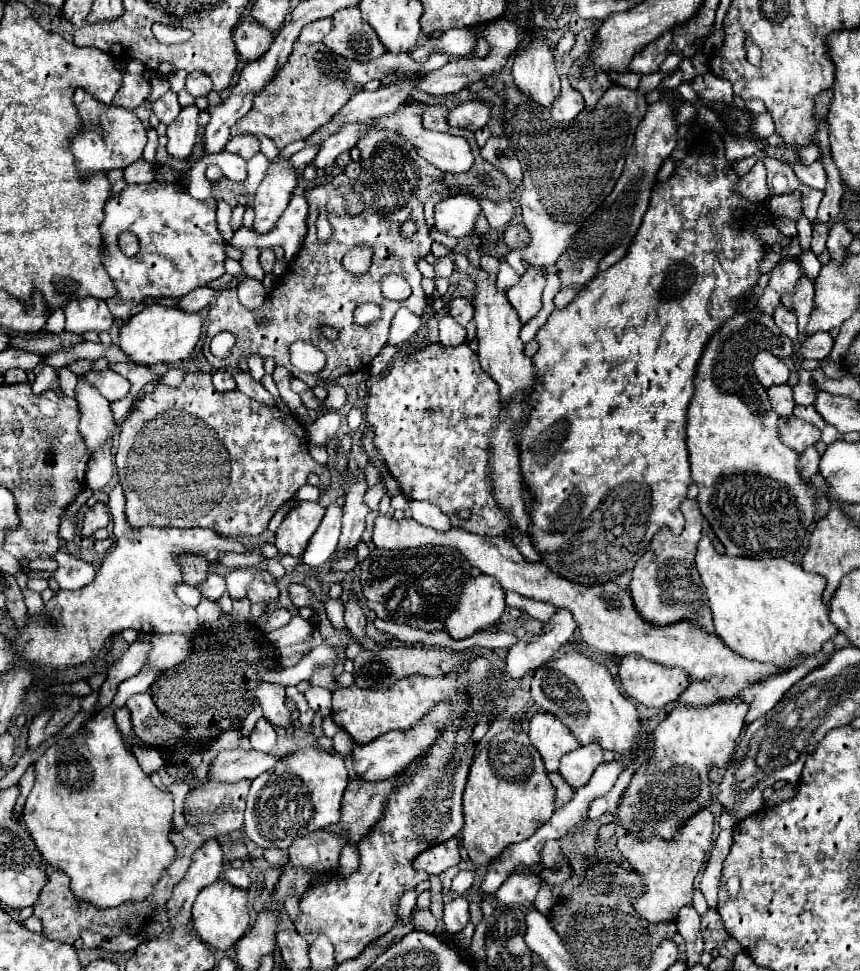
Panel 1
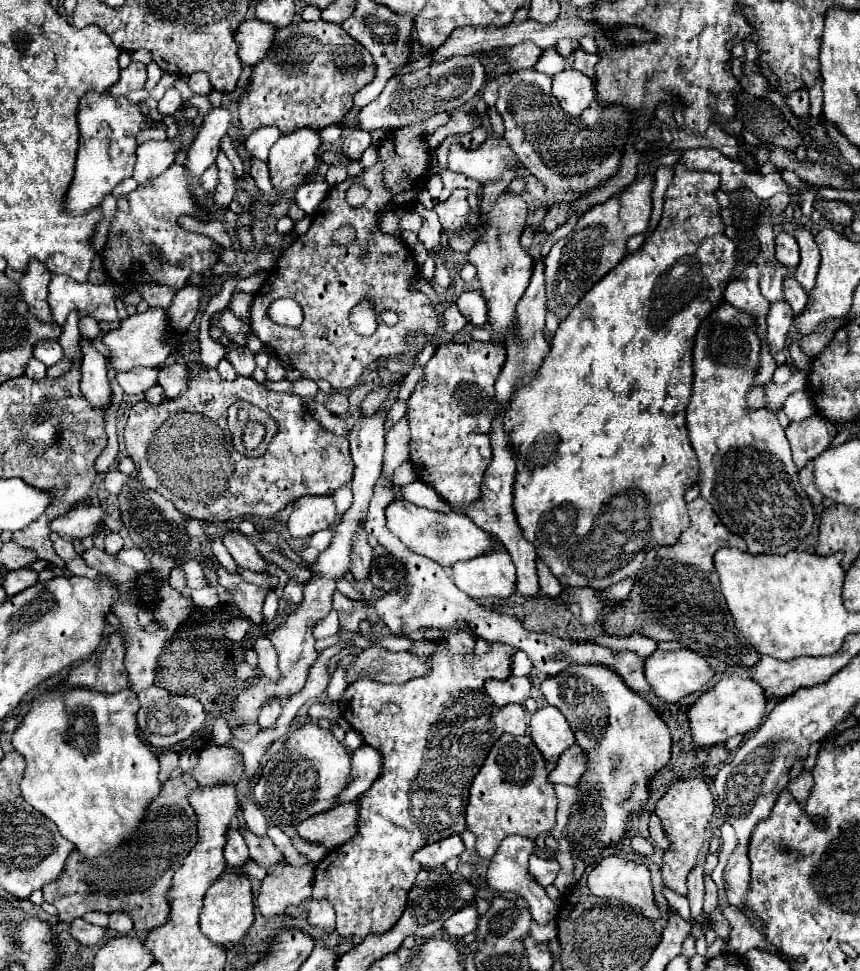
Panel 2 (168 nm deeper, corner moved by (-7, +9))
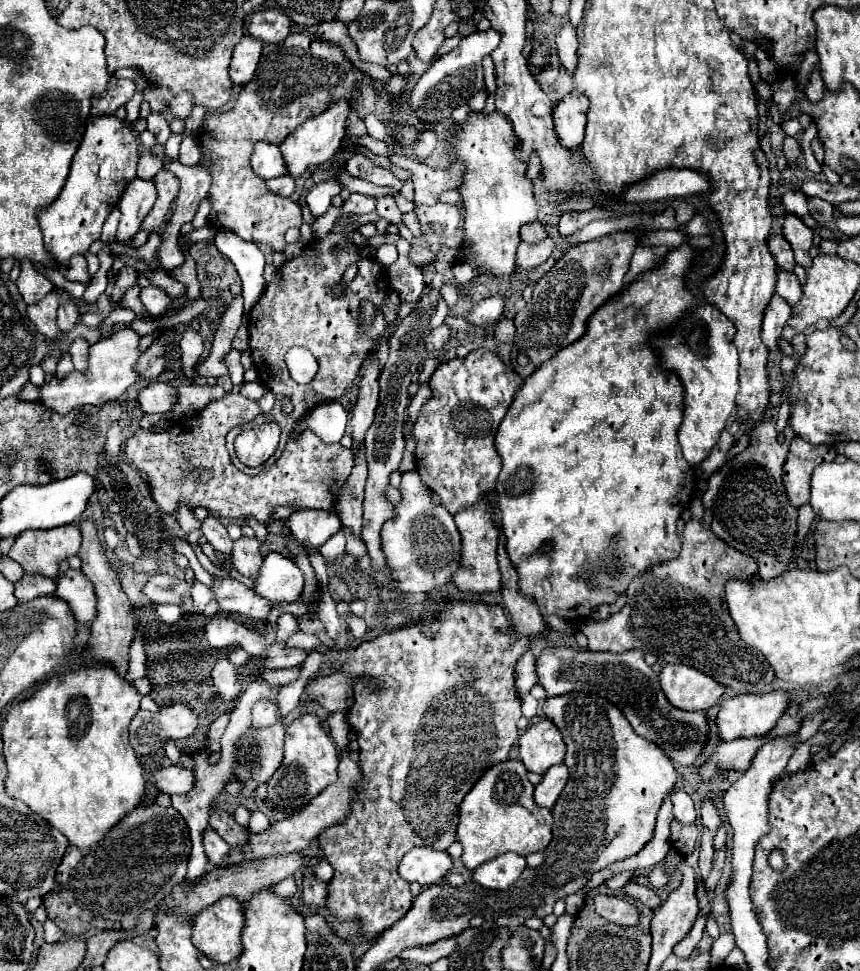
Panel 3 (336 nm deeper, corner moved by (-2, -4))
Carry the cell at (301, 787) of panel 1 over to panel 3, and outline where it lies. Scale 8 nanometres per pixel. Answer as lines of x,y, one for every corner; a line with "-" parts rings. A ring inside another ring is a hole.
302,714
300,718
294,718
286,728
286,742
284,742
284,760
280,768
272,774
268,780
268,796
266,804
270,804
272,814
284,814
292,816
302,806
306,806
316,794
320,794
324,788
328,788
332,782
336,782
338,774
338,750
330,736
326,734
322,722
314,714

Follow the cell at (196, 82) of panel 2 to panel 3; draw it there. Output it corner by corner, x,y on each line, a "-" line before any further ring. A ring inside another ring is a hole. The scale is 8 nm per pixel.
178,94
172,102
170,102
170,110
174,112
176,118
188,118
188,114
192,112
194,102
190,94

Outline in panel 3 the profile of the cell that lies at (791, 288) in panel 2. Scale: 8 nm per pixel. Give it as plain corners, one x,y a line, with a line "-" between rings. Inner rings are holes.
778,270
778,276
776,276
776,294
782,296
792,308
800,302
802,288
800,288
800,282
798,282
794,272

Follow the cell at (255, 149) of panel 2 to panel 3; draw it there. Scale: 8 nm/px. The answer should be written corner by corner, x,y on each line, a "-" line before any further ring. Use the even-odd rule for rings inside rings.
258,142
252,152
252,170
264,180
284,176
286,166
284,166
278,146
270,142

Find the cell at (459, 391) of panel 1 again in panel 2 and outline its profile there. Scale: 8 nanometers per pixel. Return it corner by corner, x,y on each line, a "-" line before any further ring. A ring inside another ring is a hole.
491,339
489,343
483,341
469,341
469,343
441,343
435,355
425,365
423,383
411,393
407,405
407,417
411,425
411,465
415,469
417,479
431,485
441,497
449,501
455,513
461,513
463,505
469,505
479,499
481,495
481,481
487,465
493,459
489,431
497,411
503,407
495,399
495,381
505,363
505,345

